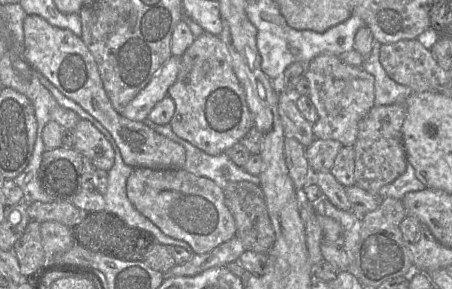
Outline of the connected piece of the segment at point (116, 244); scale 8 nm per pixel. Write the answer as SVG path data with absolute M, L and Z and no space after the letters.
M107 210L89 212L81 223L71 229L77 244L88 251L127 262L144 261L144 256L149 248L158 243L152 233L127 225L118 216Z

